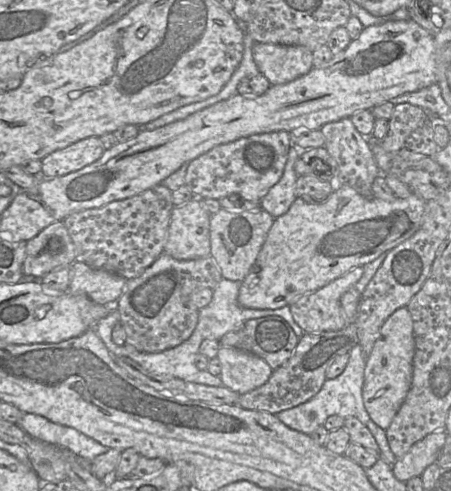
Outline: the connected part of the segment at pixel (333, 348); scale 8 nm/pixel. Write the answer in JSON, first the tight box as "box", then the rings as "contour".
{"box":[237,323,357,414],"contour":[[[355,323],[347,324],[336,331],[303,334],[291,357],[282,366],[273,370],[265,384],[239,395],[237,405],[247,410],[277,414],[308,401],[321,389],[326,380],[327,368],[338,356],[348,353],[357,343]]]}

